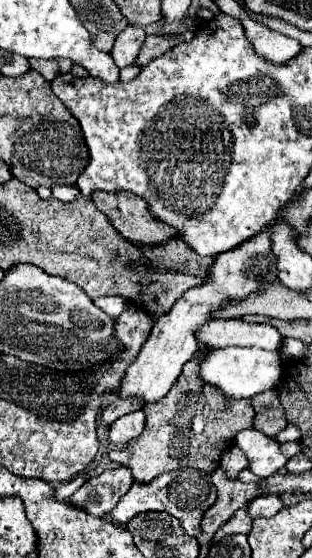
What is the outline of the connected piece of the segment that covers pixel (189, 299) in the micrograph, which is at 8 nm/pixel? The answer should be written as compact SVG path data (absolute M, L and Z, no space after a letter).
M268 228L262 230L256 240L240 244L240 248L216 256L216 264L212 264L212 274L208 274L208 280L212 280L212 284L204 284L204 288L192 288L184 292L184 296L180 296L180 300L176 300L176 304L172 306L172 312L168 312L164 320L154 322L154 328L144 346L140 348L140 354L126 368L126 374L118 388L118 396L138 398L142 404L160 402L180 376L182 366L192 360L194 352L198 350L194 334L200 324L208 322L208 312L212 312L212 308L220 308L224 300L248 296L248 292L256 292L256 288L266 288L268 284L274 284L278 278L276 272L278 268L276 258L270 250Z

